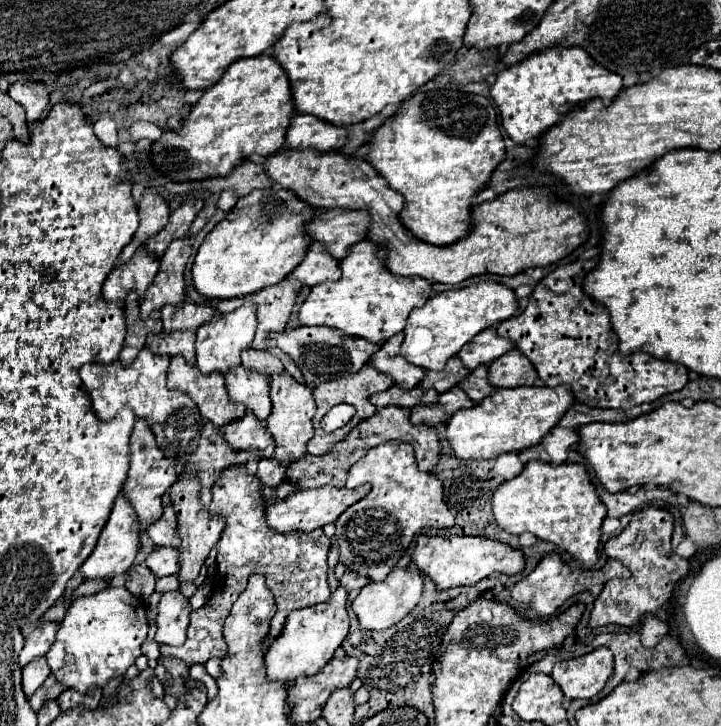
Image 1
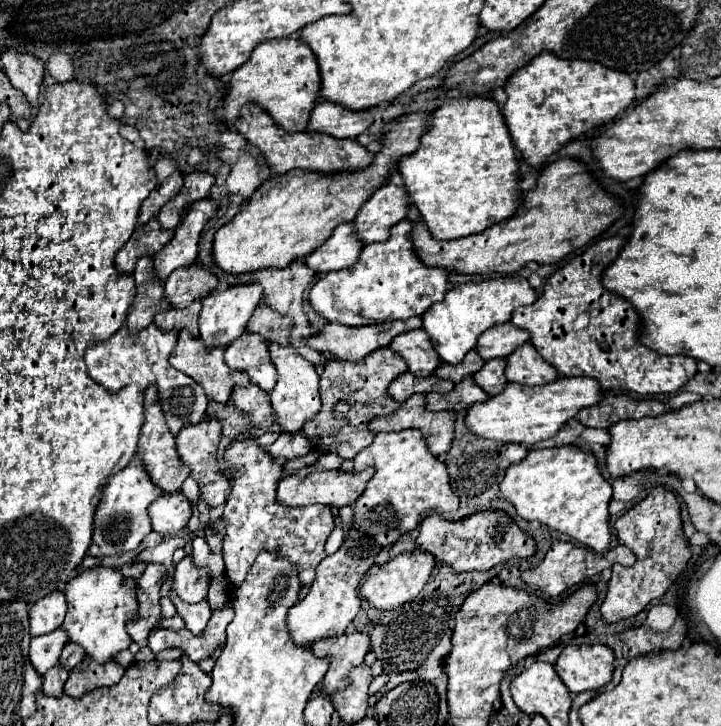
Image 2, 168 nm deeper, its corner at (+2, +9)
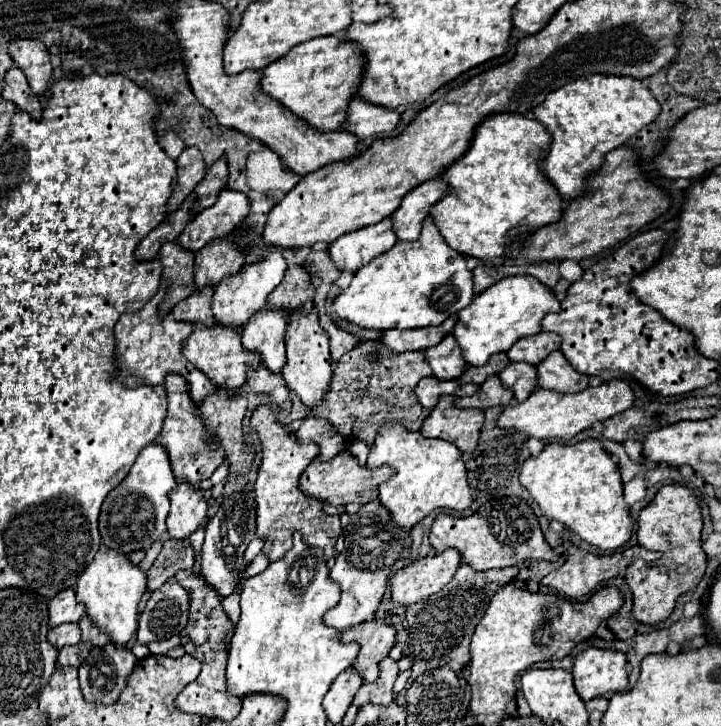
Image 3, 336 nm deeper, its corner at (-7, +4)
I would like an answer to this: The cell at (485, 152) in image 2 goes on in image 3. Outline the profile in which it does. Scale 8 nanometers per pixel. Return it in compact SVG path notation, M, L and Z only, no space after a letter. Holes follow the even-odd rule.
M501 113L485 119L473 137L473 143L467 155L461 161L453 163L441 179L445 179L451 187L451 195L441 199L441 203L433 205L431 217L435 219L441 235L447 245L461 255L469 255L483 261L505 259L507 245L515 239L527 239L537 227L545 227L557 223L563 213L563 197L553 187L553 183L545 177L537 163L545 159L545 153L551 145L551 133L537 119L527 119L519 113Z

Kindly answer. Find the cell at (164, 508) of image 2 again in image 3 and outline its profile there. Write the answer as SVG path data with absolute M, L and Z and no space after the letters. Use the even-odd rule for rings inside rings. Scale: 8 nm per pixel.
M179 481L169 493L171 511L167 515L167 533L175 539L189 537L207 519L207 499L197 483Z

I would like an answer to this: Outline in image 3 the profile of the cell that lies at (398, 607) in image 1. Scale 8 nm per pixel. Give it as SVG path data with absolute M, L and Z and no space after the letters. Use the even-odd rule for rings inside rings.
M447 549L439 555L419 559L391 577L391 599L399 605L411 605L441 591L457 573L461 553Z

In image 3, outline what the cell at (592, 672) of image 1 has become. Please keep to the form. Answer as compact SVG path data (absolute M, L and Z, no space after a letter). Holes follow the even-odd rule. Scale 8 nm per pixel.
M589 647L575 657L573 665L575 689L583 701L605 693L625 691L627 687L627 657L621 651Z

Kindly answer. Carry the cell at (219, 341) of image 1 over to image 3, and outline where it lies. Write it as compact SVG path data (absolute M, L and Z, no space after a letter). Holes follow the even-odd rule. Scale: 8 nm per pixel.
M273 249L273 251L267 251L259 261L245 265L237 275L223 279L215 287L215 295L213 295L213 315L217 323L243 327L243 323L247 323L255 311L265 307L269 293L281 283L285 271L287 271L287 263L281 249Z

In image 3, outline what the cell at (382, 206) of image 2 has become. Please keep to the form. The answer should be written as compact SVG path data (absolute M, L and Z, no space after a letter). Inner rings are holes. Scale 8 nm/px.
M441 179L427 181L413 191L409 191L401 207L393 213L393 227L399 241L417 241L421 233L423 219L429 215L429 209L449 193L449 185Z

